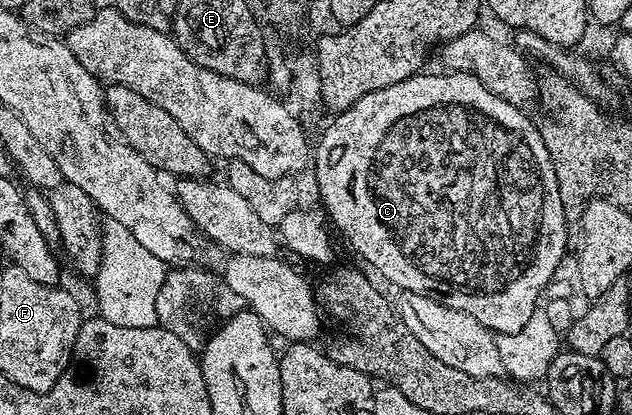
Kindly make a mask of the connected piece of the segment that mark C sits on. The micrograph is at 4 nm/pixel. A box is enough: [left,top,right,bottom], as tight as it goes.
[314,72,570,334]

